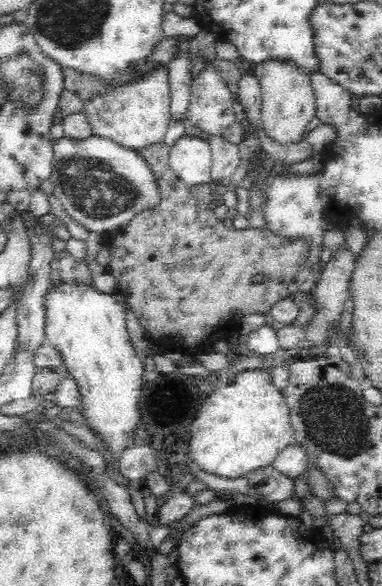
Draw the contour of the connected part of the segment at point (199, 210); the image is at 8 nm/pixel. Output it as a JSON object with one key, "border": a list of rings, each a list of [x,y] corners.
{"border":[[[163,141],[150,146],[148,149],[140,150],[139,154],[146,158],[146,161],[154,170],[161,191],[160,204],[158,204],[155,210],[138,214],[131,222],[128,222],[125,226],[116,228],[116,230],[112,230],[112,232],[108,234],[106,246],[113,254],[107,272],[114,278],[117,292],[120,295],[124,295],[126,302],[131,306],[132,312],[134,312],[136,318],[138,318],[138,324],[146,330],[153,345],[164,348],[164,350],[176,348],[176,350],[191,354],[197,350],[203,350],[204,348],[210,349],[211,345],[217,340],[230,339],[237,332],[243,316],[248,316],[249,314],[265,314],[268,317],[274,304],[288,298],[288,285],[293,282],[294,273],[303,261],[305,246],[303,246],[301,242],[297,242],[297,240],[296,242],[291,242],[291,240],[286,240],[285,238],[278,238],[269,231],[266,233],[256,233],[248,228],[245,230],[226,228],[223,222],[216,218],[213,210],[208,209],[208,204],[214,199],[214,185],[208,183],[198,184],[196,186],[185,184],[169,166],[169,150],[170,148],[164,145]]]}

